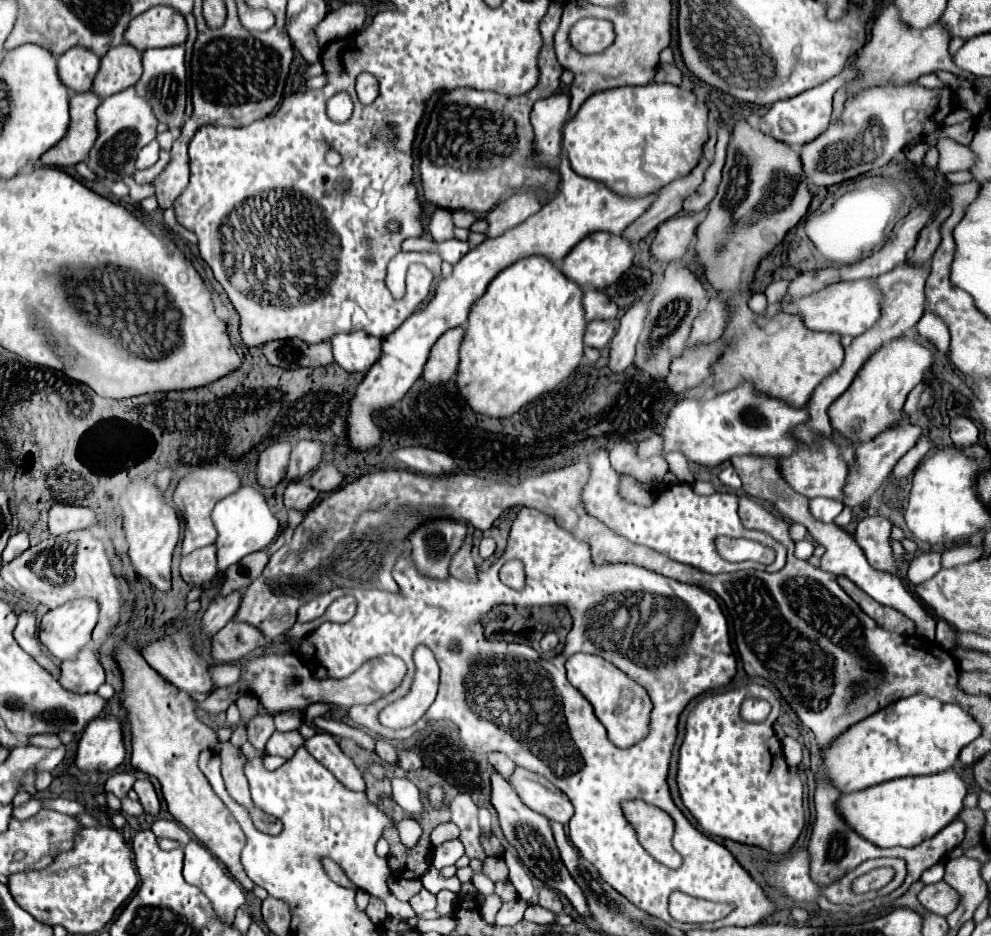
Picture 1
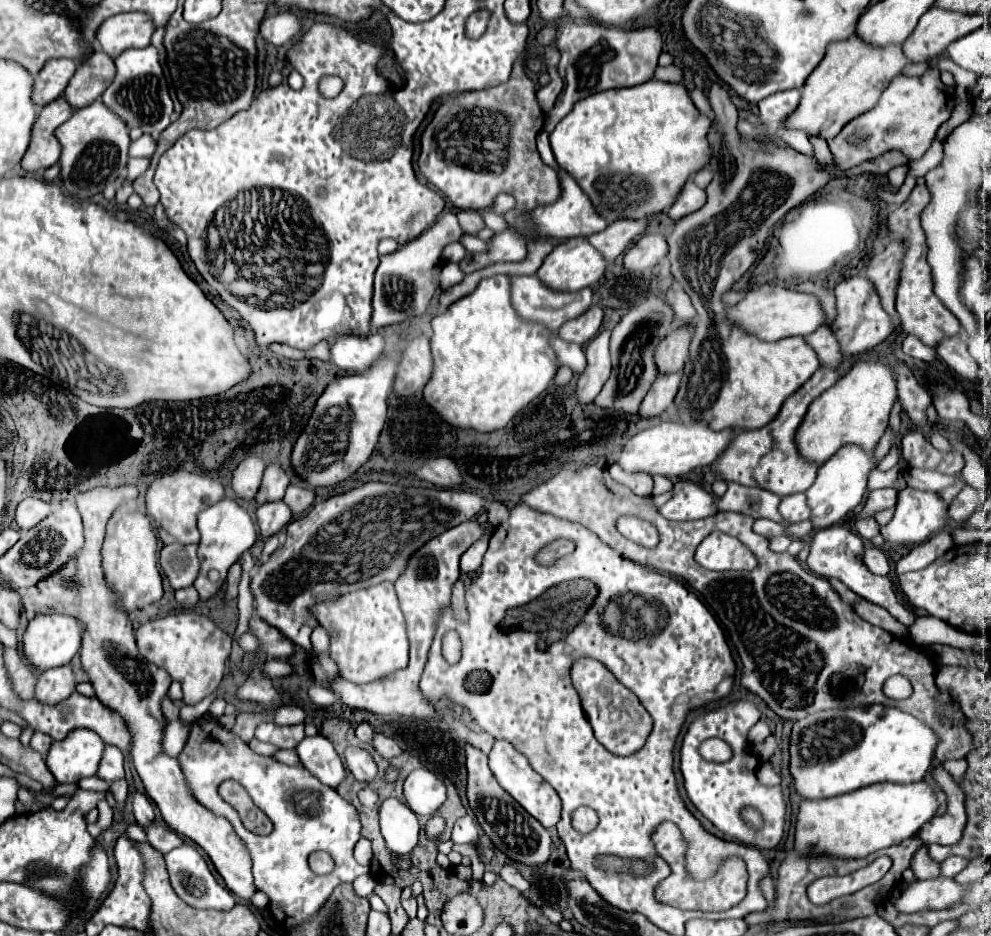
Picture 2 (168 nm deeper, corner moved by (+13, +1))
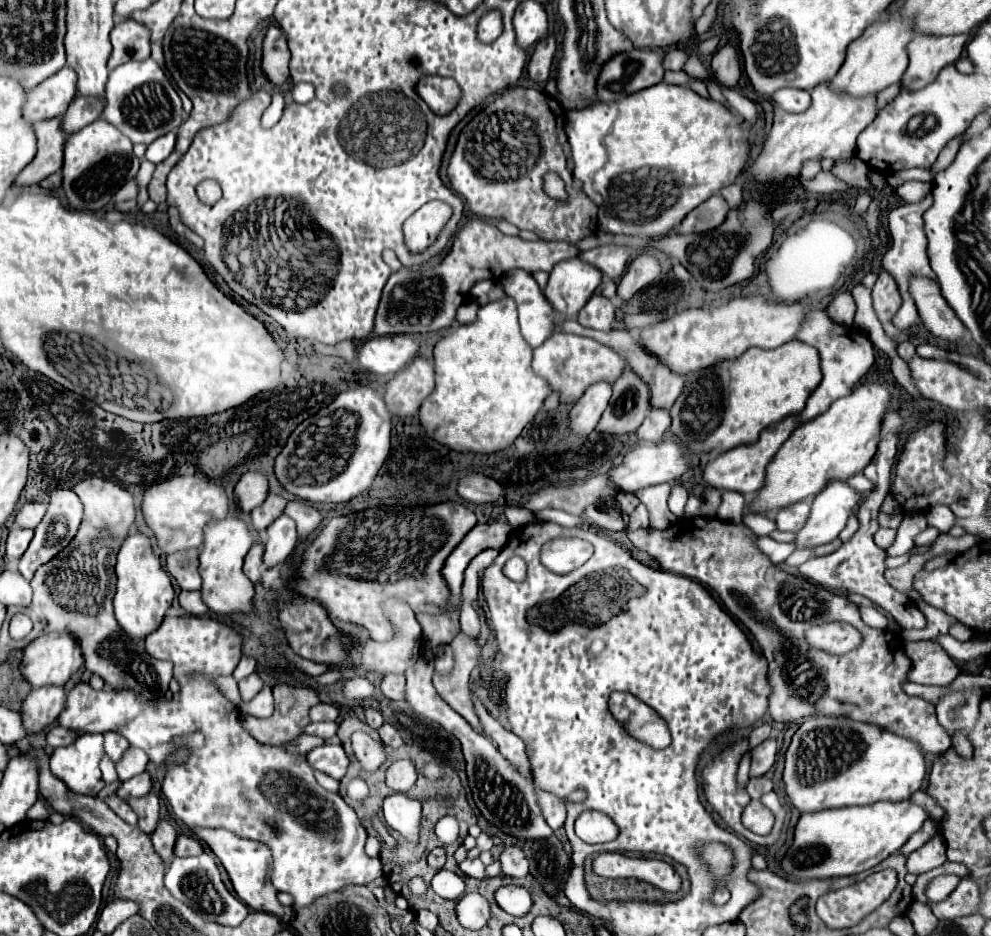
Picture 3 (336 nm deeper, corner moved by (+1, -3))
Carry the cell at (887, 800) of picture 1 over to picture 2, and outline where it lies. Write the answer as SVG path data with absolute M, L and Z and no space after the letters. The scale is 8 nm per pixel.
M884 782L826 800L802 800L796 814L794 852L800 856L834 854L834 858L866 858L914 836L936 814L936 808L934 790L926 782Z

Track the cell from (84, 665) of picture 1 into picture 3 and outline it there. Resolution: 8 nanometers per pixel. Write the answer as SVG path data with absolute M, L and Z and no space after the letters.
M64 686L34 688L28 694L28 698L22 702L20 710L28 732L40 732L48 724L52 724L66 708L66 696L68 694Z

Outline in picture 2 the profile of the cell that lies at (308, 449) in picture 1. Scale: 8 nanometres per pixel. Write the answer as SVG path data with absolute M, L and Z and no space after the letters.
M268 464L264 470L264 478L262 478L262 486L256 494L256 504L266 504L266 502L274 502L274 500L282 500L284 498L284 490L290 484L290 476L278 466L278 464Z

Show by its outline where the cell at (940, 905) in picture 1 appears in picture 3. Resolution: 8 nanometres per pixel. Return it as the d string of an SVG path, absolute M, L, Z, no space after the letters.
M944 874L944 876L934 878L934 880L928 884L928 888L926 888L928 900L932 900L932 902L942 902L942 900L946 900L946 898L956 890L958 882L960 882L960 878L958 878L958 876L950 876L950 874Z

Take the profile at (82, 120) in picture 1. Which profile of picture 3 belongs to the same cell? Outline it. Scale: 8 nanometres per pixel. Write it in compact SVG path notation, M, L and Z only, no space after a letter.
M60 118L40 120L34 124L36 138L38 138L38 154L36 158L18 174L16 184L18 186L32 186L48 178L50 174L58 172L64 164L64 140L66 134L62 130Z

